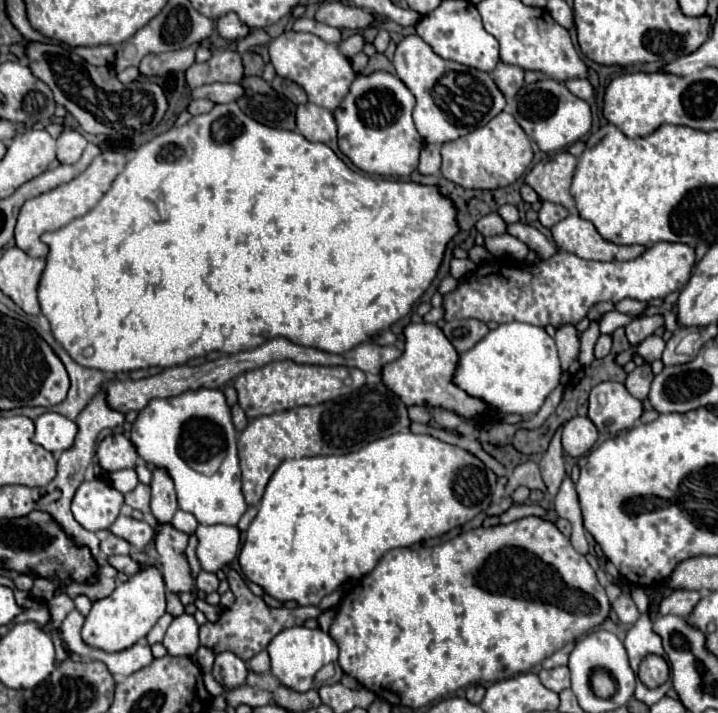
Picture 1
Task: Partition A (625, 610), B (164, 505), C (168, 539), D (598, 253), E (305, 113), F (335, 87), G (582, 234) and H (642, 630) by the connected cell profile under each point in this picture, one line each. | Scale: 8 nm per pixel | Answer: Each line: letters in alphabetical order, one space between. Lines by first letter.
A
B
C
D G
E
F
H

